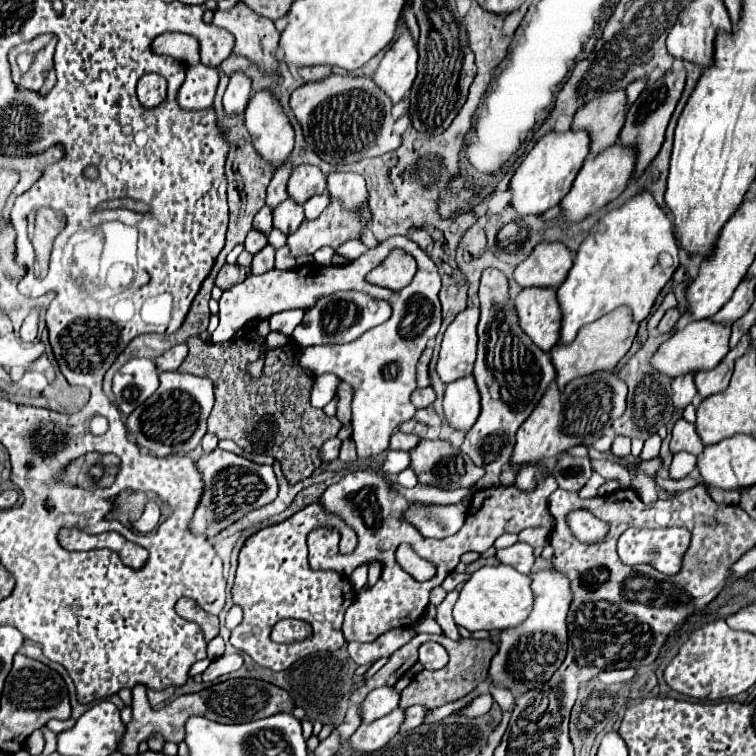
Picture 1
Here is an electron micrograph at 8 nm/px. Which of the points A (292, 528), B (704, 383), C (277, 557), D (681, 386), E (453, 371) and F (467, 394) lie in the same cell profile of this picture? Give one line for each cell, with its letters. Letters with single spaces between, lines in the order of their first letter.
A C
B
D
E
F

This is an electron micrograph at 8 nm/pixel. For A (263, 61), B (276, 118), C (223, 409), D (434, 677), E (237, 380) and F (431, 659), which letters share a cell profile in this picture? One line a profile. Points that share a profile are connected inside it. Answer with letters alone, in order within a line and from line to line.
A
B
C E
D
F

